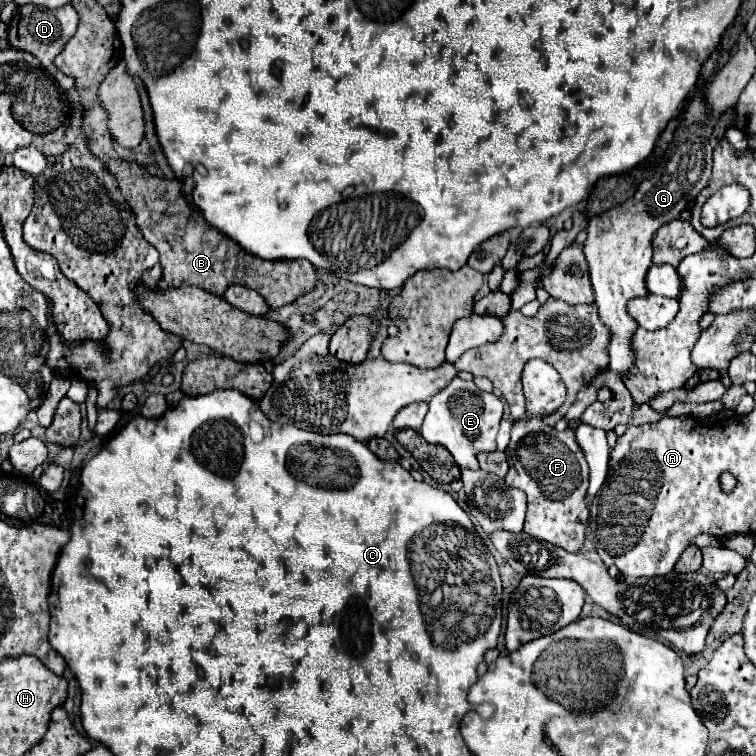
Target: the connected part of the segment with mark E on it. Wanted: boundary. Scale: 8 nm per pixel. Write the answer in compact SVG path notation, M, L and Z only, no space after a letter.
M456 377L444 391L432 397L428 405L430 409L420 427L420 435L428 443L444 445L452 453L460 469L480 469L476 455L496 449L498 423L504 409L502 401L494 393L484 393L482 389L478 389L474 381L464 381Z

